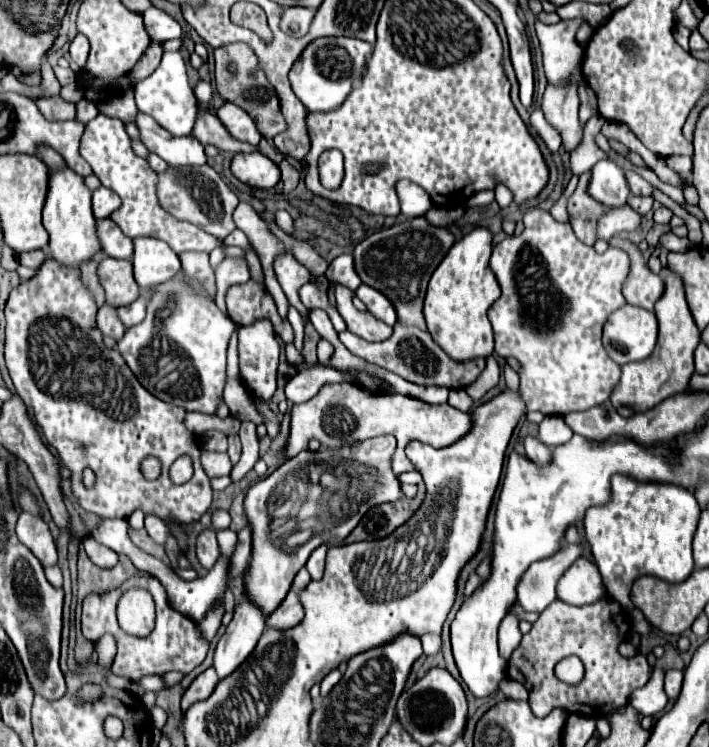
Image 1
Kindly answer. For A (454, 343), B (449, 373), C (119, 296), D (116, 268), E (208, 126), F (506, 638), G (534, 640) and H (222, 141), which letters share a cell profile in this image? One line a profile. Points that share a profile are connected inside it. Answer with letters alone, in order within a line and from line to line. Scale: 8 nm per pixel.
A
B
C D
E H
F
G

